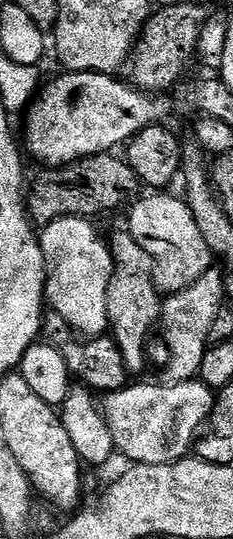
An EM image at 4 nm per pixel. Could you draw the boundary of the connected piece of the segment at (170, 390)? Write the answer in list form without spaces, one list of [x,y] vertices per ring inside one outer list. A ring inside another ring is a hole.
[[[199,378],[185,383],[136,383],[105,394],[102,410],[114,433],[117,452],[132,463],[166,465],[185,458],[193,450],[202,428],[212,418],[217,392]]]

